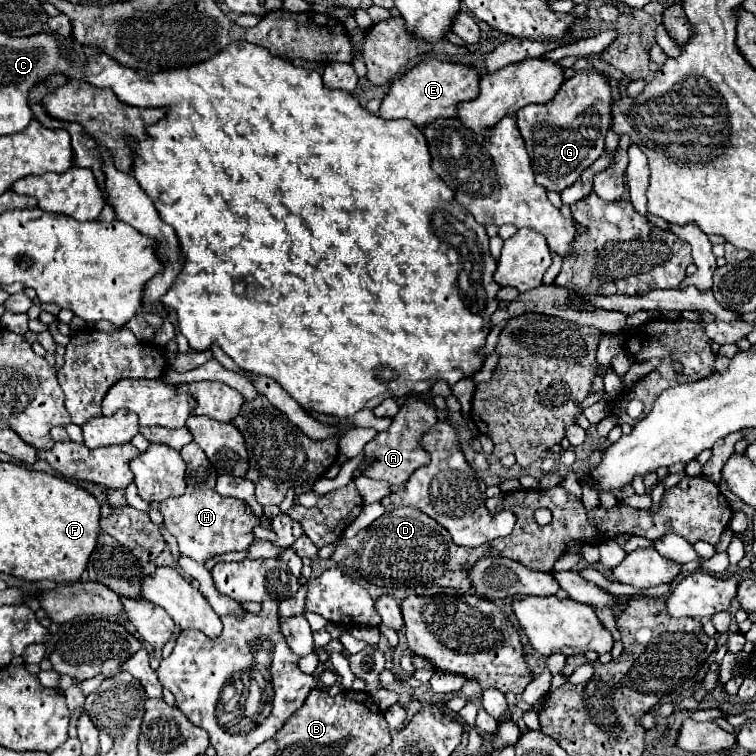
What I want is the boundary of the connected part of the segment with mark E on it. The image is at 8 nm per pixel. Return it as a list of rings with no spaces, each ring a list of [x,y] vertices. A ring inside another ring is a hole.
[[[421,61],[417,67],[395,79],[381,103],[381,119],[411,119],[417,127],[425,127],[433,121],[455,117],[455,105],[475,99],[479,93],[479,75],[473,67],[451,65],[449,61]]]

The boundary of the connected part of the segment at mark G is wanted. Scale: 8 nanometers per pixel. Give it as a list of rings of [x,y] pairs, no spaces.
[[[597,69],[579,71],[567,79],[545,105],[527,105],[515,119],[525,139],[535,181],[551,191],[571,187],[581,173],[605,151],[605,133],[611,127],[613,95],[609,77]]]

